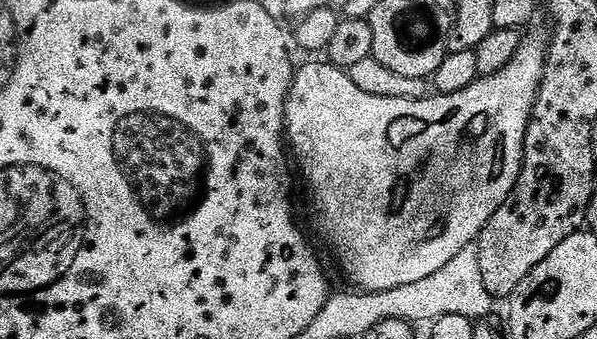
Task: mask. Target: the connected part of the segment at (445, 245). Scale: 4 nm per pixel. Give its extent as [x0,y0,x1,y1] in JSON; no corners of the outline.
[285,35,547,292]

